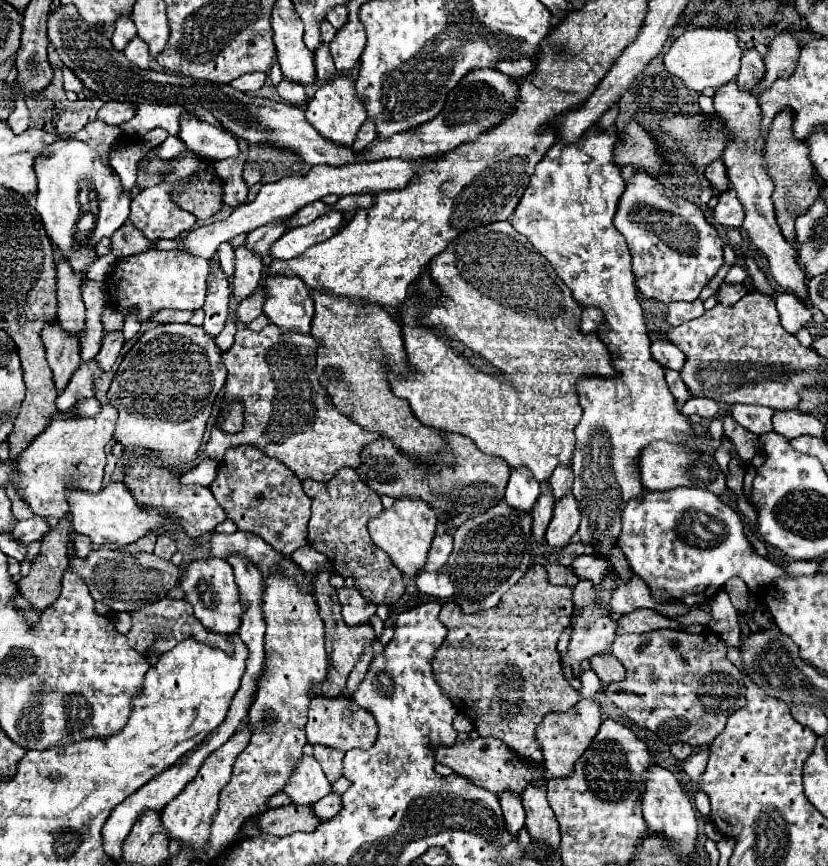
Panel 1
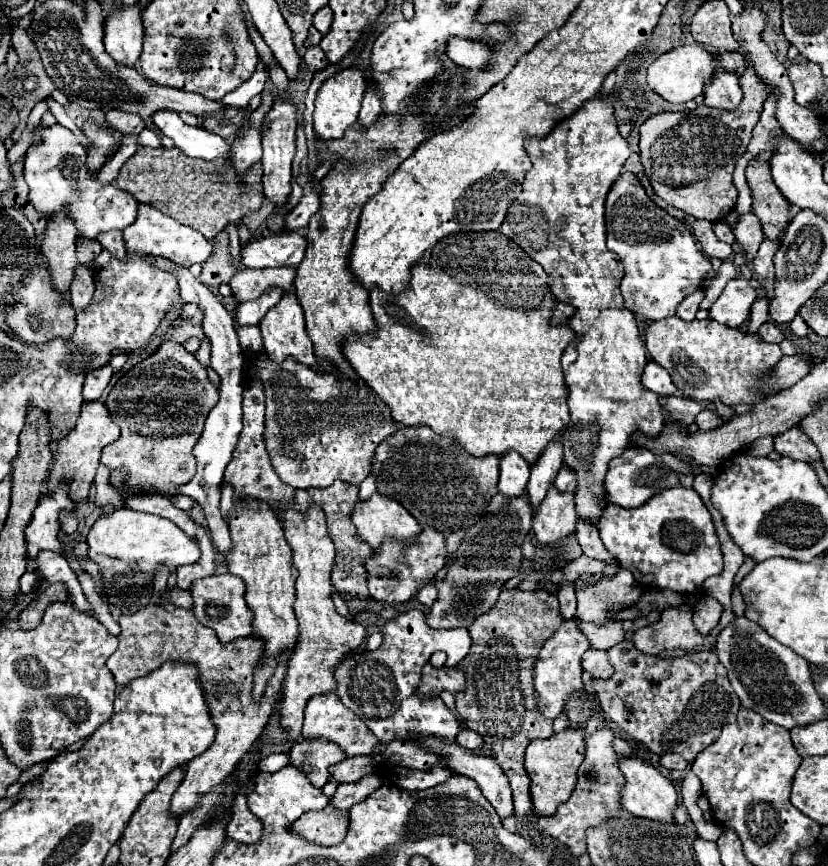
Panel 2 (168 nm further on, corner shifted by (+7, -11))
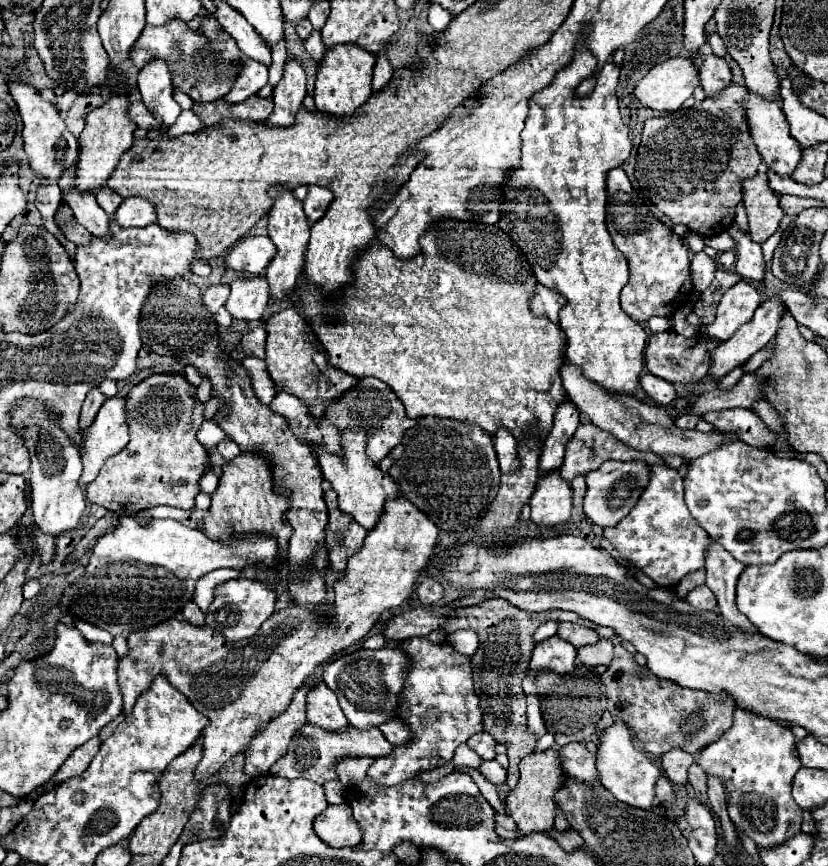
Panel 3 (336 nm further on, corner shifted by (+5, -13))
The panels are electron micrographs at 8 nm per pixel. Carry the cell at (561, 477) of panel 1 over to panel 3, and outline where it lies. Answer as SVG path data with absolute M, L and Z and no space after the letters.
M583 424L577 428L577 432L573 434L573 438L567 442L567 452L565 452L565 460L563 460L563 466L559 468L561 476L565 482L571 482L577 474L587 474L595 468L599 468L605 460L621 460L621 462L627 462L627 460L641 460L641 462L647 462L647 464L659 464L665 465L666 463L655 456L653 452L639 452L639 450L631 450L627 448L623 442L619 442L615 436L611 436L609 432L601 430L601 428L595 428L593 424Z

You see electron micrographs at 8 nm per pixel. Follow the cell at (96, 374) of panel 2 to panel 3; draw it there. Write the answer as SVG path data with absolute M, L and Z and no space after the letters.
M93 388L89 394L87 394L87 400L83 402L83 410L81 410L81 418L79 418L79 436L83 438L85 430L93 424L101 404L105 402L105 396L99 392L99 388Z

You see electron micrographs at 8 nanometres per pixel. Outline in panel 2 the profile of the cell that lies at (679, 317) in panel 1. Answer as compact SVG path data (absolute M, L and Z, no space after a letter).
M697 290L693 294L689 294L677 308L677 316L683 318L683 320L693 320L695 314L697 314L697 308L699 308L699 302L703 300L703 290Z

